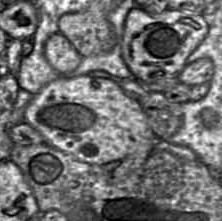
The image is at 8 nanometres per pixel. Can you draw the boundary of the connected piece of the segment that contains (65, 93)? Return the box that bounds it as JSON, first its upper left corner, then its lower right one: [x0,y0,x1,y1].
[25,75,156,164]

